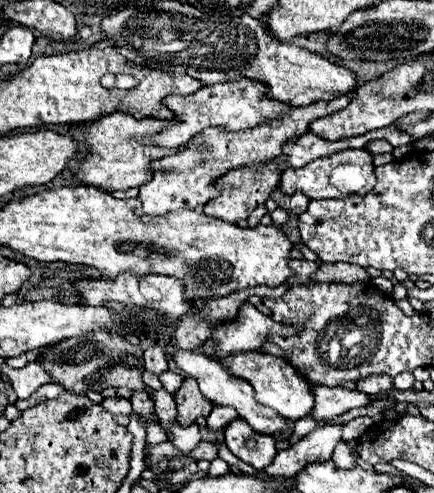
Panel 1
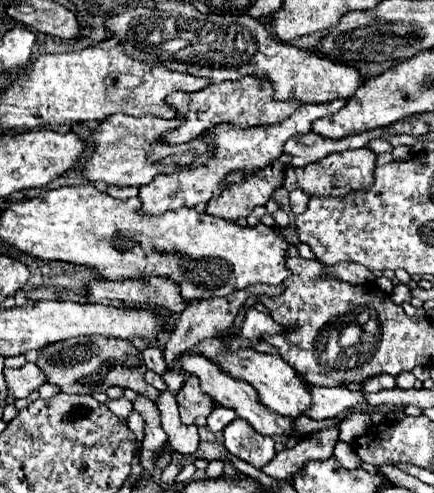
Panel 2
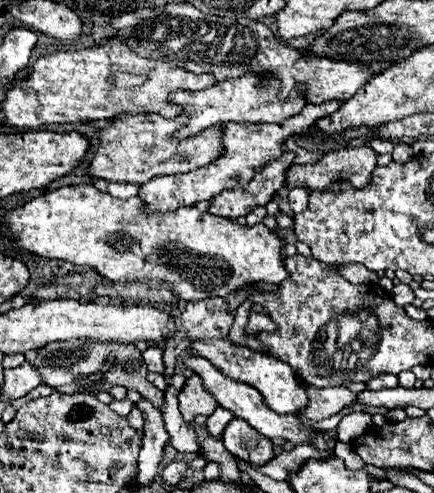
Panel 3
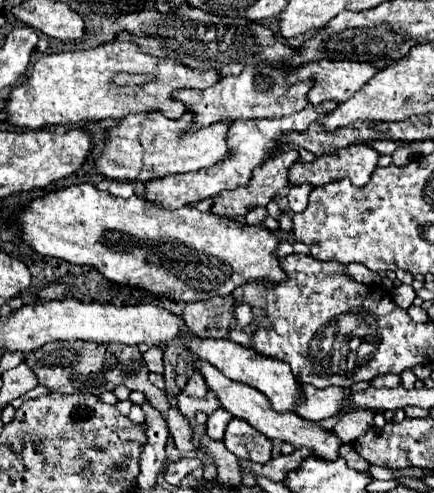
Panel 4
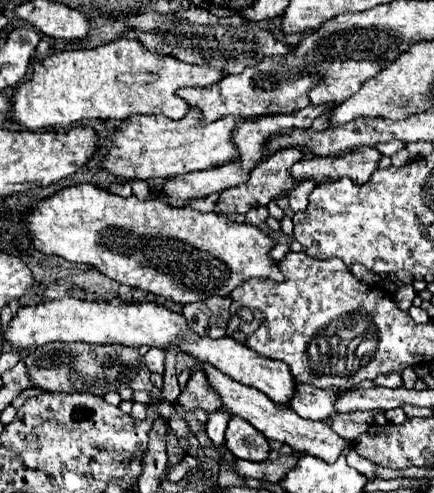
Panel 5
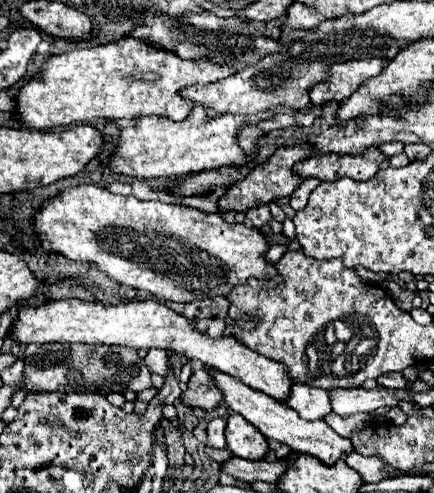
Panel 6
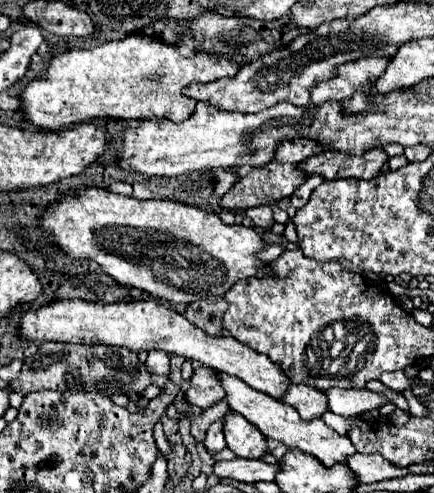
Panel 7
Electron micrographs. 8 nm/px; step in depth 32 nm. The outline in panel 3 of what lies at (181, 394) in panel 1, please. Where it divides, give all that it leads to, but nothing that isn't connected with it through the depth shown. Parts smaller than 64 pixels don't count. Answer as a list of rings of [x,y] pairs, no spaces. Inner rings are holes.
[[[192,374],[186,380],[184,390],[178,394],[178,402],[180,402],[180,412],[182,412],[186,422],[192,422],[196,414],[206,414],[208,416],[218,406],[216,398],[210,392],[206,392],[200,376],[196,376],[196,374]]]

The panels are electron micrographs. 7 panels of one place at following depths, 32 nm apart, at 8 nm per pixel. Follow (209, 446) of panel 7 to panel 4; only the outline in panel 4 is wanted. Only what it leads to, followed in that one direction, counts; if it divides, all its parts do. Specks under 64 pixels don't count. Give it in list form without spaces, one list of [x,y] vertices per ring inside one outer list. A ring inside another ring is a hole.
[[[218,408],[214,414],[208,416],[206,434],[212,440],[224,440],[224,430],[226,430],[226,426],[228,426],[230,420],[232,420],[232,414],[230,412],[224,412],[224,408]]]

